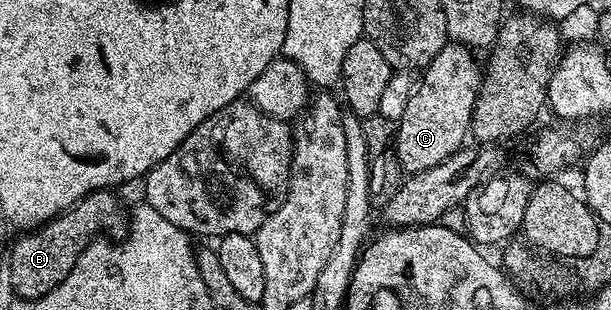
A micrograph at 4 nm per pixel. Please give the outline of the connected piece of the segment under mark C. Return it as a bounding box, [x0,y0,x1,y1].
[395,44,483,174]

